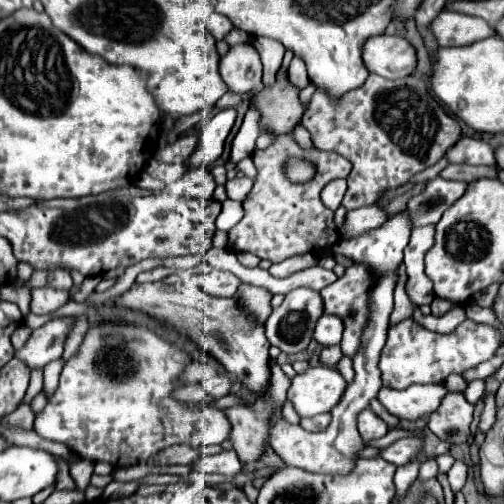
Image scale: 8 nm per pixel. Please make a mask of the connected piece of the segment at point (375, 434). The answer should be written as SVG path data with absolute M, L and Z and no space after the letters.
M368 407L368 409L364 409L364 413L360 413L360 417L358 417L358 433L360 433L360 437L362 437L364 441L368 441L368 439L378 439L378 437L384 437L384 435L388 433L388 425L386 425L380 417L376 417L376 415L372 413L372 409Z

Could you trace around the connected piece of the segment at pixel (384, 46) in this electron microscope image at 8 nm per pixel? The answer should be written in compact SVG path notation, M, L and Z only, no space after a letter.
M376 35L364 43L364 65L384 79L402 79L416 69L414 47L398 35Z

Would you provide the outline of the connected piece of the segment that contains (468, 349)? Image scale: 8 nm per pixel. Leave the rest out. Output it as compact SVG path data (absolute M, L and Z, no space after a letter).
M406 319L388 329L388 339L380 353L382 385L390 389L406 389L414 383L444 383L450 373L462 373L488 361L498 347L500 333L496 333L492 325L480 325L466 319L450 333L434 333L412 319Z

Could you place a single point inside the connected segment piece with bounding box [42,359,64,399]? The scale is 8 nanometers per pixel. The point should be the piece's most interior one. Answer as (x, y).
(52, 370)

